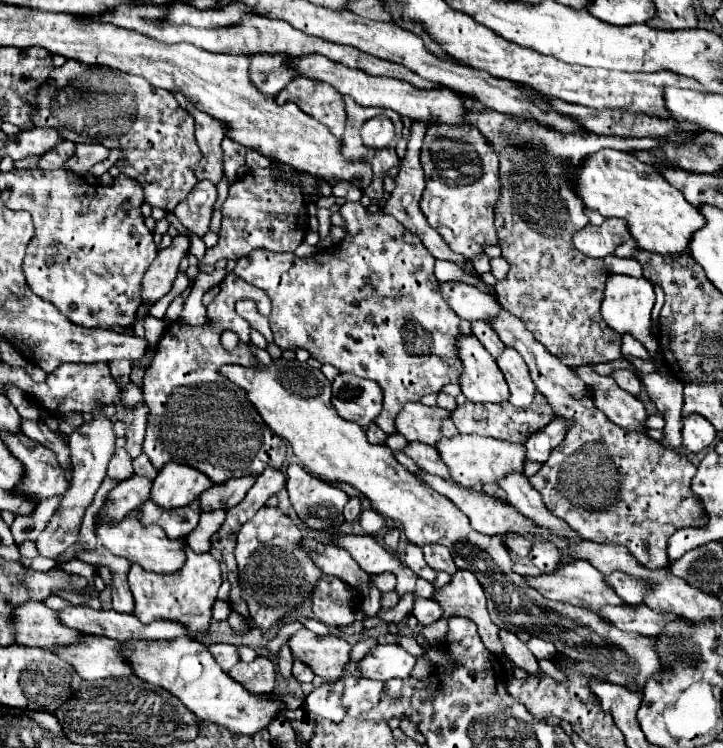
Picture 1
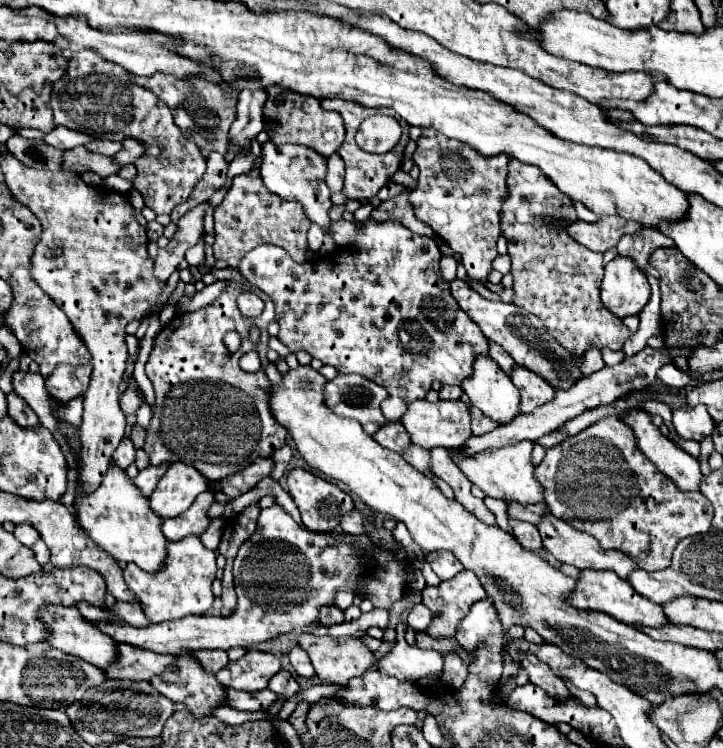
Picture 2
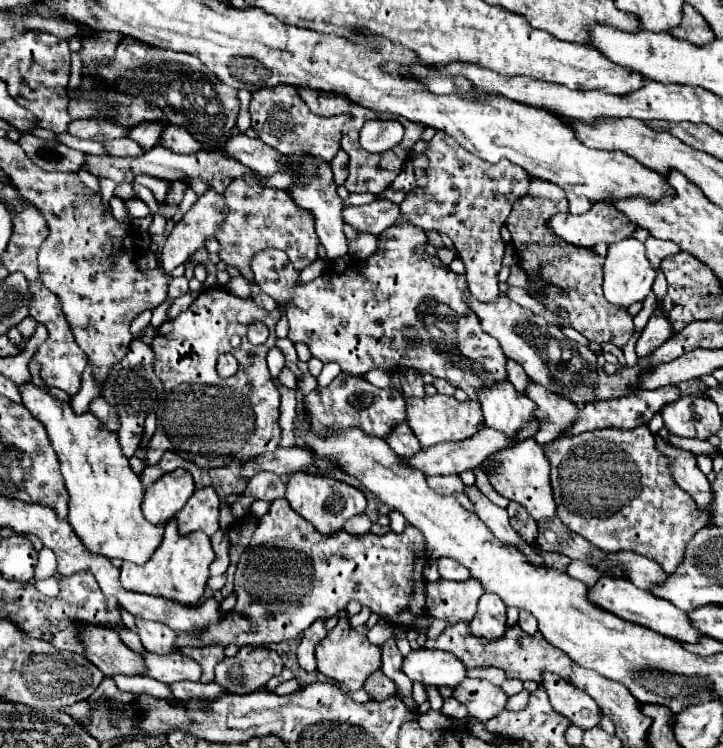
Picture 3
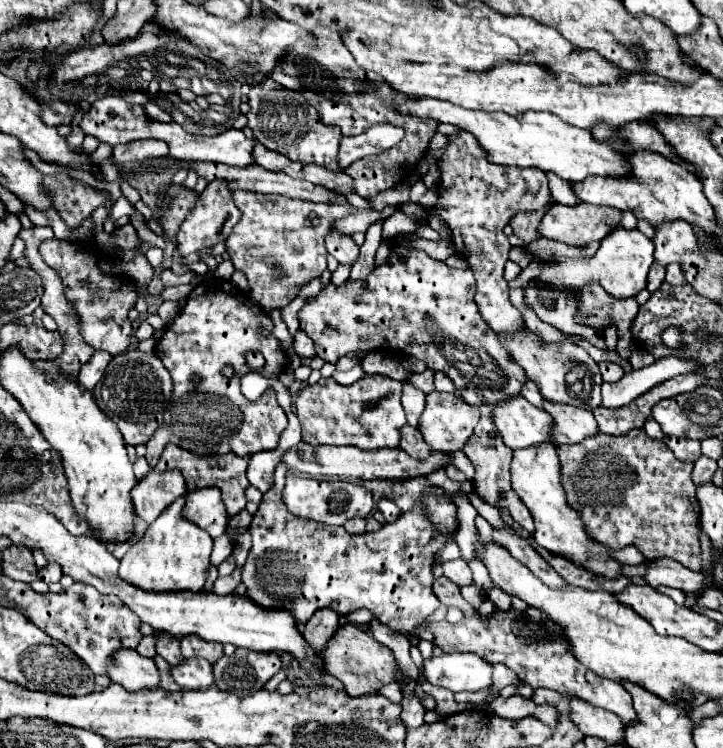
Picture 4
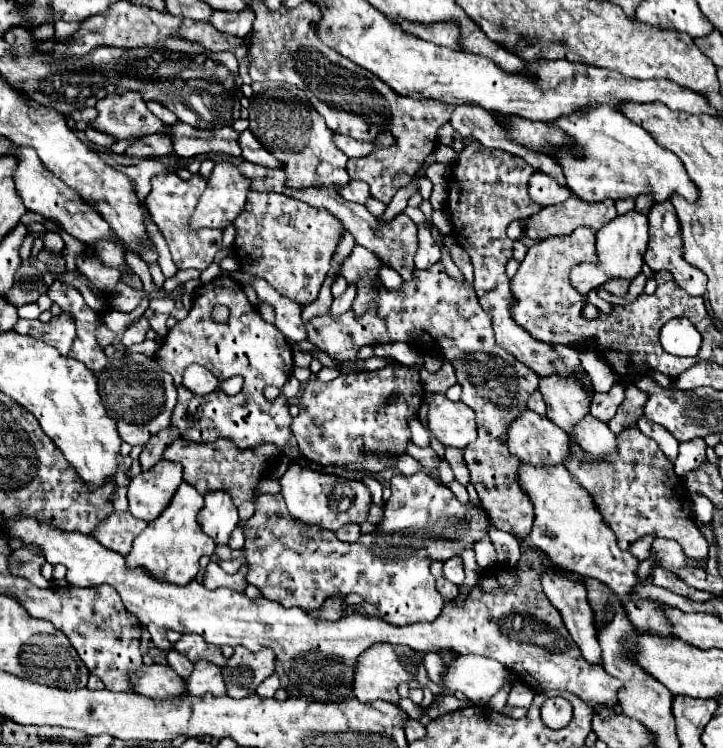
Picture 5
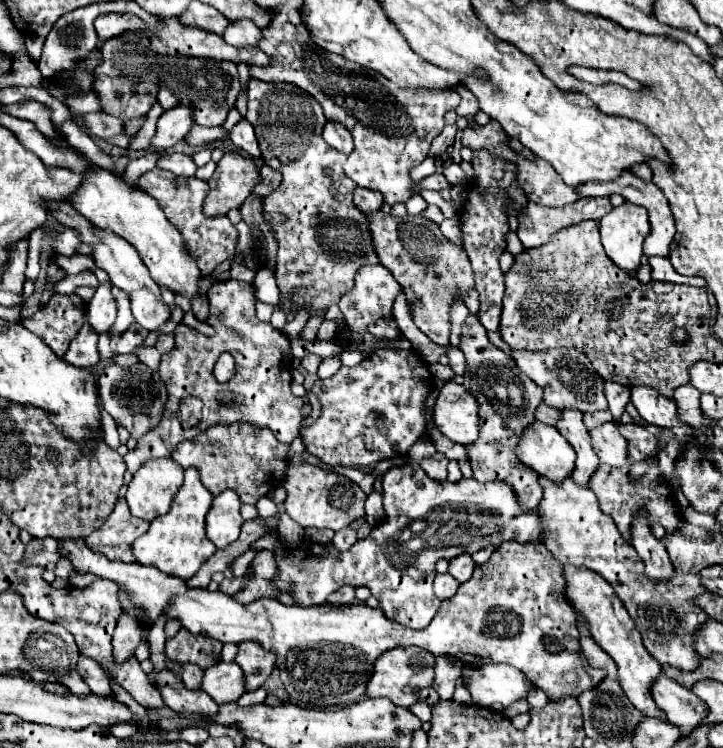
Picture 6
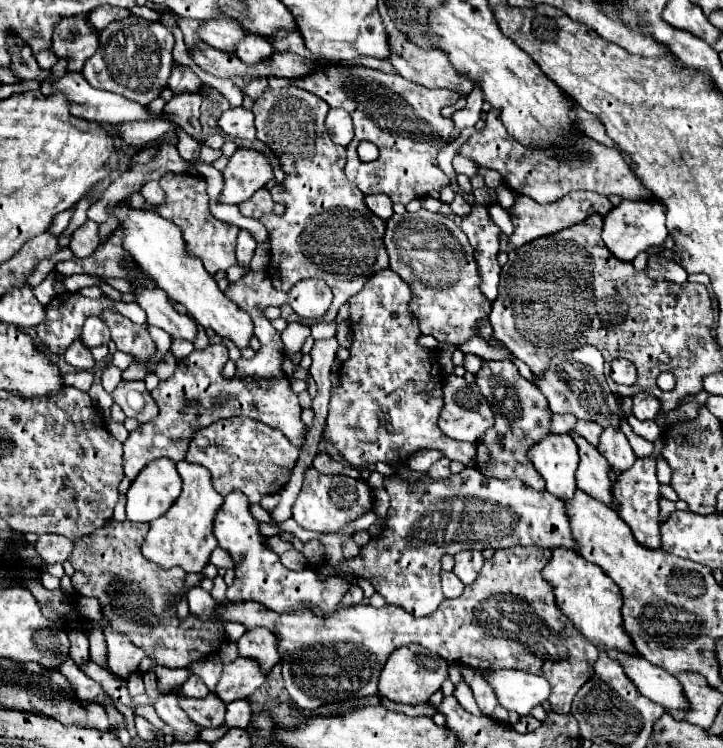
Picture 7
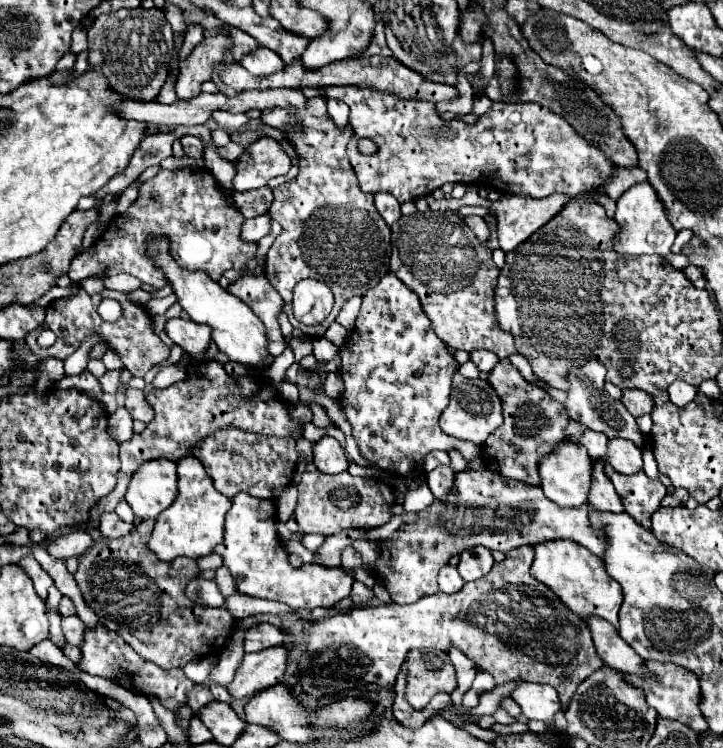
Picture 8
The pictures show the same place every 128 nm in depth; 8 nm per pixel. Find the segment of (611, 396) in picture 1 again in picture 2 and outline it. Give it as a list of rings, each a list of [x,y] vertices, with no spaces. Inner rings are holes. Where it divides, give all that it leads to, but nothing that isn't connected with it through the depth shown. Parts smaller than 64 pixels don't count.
[[[630,412],[630,416],[622,416],[622,420],[632,428],[638,448],[658,466],[660,472],[670,476],[680,490],[698,490],[702,480],[698,460],[680,450],[670,438],[662,436],[652,424],[648,412]]]

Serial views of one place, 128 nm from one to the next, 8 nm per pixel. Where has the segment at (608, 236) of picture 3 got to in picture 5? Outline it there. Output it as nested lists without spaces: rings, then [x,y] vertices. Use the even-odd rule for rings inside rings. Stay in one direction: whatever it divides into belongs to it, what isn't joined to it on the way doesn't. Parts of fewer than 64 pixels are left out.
[[[570,198],[562,204],[546,206],[538,214],[534,214],[528,222],[526,236],[530,238],[548,238],[548,236],[566,236],[574,232],[578,226],[588,226],[592,230],[600,230],[606,222],[614,220],[616,208],[612,200],[586,204],[584,200]]]

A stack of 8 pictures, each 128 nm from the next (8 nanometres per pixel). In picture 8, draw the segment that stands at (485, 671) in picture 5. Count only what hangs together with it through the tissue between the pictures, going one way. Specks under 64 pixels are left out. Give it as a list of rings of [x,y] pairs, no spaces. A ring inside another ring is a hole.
[[[518,682],[518,688],[514,688],[512,700],[522,708],[522,714],[526,718],[542,720],[548,726],[552,726],[552,718],[560,710],[558,694],[548,684]]]

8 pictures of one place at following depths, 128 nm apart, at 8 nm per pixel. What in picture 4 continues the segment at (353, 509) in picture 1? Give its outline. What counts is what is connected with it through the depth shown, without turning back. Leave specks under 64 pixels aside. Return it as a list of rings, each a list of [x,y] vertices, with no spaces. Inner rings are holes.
[[[350,518],[346,524],[344,524],[346,532],[350,534],[364,534],[366,532],[366,520],[364,518]]]

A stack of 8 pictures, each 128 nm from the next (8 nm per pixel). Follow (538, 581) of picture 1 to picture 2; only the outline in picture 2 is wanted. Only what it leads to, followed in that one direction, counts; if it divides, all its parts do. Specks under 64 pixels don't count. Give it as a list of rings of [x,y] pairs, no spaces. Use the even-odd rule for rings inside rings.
[[[594,568],[580,570],[580,576],[576,578],[576,586],[574,586],[574,592],[570,592],[570,596],[568,596],[568,602],[580,610],[604,612],[630,626],[644,624],[644,626],[658,628],[668,622],[660,604],[654,604],[652,600],[644,600],[642,596],[638,596],[634,592],[634,588],[630,588],[630,584],[626,584],[626,580],[622,580],[620,576],[614,576],[614,572],[610,572],[610,570],[594,570]]]

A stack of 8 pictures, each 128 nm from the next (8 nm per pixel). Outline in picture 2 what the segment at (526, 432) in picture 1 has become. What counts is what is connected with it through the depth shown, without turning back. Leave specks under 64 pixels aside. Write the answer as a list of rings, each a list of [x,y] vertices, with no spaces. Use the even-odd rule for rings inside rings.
[[[470,406],[470,418],[472,418],[472,436],[482,436],[486,432],[492,432],[496,426],[500,424],[494,424],[494,420],[486,420],[486,416],[482,416],[482,412],[478,412],[478,408]]]

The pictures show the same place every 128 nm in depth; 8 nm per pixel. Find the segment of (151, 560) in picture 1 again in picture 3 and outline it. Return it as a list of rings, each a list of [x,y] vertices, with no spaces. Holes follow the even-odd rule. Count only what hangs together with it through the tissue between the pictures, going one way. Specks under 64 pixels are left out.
[[[34,384],[18,386],[24,406],[38,418],[52,440],[58,454],[62,476],[70,494],[68,522],[76,536],[94,554],[106,558],[120,558],[134,564],[144,564],[158,548],[164,536],[162,524],[150,524],[142,516],[144,486],[140,478],[130,470],[128,458],[122,454],[118,436],[102,428],[94,414],[74,414],[68,402],[60,402]]]

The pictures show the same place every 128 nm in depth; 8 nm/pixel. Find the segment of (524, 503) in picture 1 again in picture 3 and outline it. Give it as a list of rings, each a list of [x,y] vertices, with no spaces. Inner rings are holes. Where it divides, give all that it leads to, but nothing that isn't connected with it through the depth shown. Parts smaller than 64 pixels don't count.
[[[634,552],[606,554],[606,560],[622,564],[622,570],[630,578],[630,582],[642,590],[648,590],[666,578],[666,572],[662,570],[662,566],[658,566],[654,560],[648,560],[648,558],[638,556]]]

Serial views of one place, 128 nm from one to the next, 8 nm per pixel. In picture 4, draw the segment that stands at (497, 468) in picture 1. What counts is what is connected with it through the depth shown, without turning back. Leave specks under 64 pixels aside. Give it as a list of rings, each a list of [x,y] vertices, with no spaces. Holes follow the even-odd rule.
[[[538,444],[538,448],[522,448],[514,452],[512,464],[512,490],[520,496],[520,500],[526,504],[526,508],[534,514],[534,540],[550,550],[568,556],[576,566],[582,566],[594,574],[606,576],[606,578],[618,578],[620,576],[620,564],[608,556],[608,548],[604,544],[598,544],[590,540],[584,532],[584,524],[568,504],[566,504],[566,492],[560,484],[560,462],[556,456],[554,444]]]

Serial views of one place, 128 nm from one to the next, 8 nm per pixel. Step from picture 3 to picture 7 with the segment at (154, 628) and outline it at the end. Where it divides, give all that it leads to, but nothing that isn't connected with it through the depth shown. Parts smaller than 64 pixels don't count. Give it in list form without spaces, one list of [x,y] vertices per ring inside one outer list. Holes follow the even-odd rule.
[[[194,674],[188,676],[188,680],[182,684],[180,692],[182,692],[182,696],[190,696],[190,698],[204,698],[204,696],[210,694],[206,684],[198,676],[194,676]]]

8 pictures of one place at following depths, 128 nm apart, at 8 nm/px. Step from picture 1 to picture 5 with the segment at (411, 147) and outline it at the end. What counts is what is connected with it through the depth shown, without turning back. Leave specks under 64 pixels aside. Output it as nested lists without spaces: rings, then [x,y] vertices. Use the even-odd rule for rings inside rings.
[[[248,192],[246,208],[234,220],[234,226],[234,254],[240,270],[264,278],[274,290],[286,294],[300,306],[316,300],[330,268],[330,258],[346,232],[332,212],[276,192]]]

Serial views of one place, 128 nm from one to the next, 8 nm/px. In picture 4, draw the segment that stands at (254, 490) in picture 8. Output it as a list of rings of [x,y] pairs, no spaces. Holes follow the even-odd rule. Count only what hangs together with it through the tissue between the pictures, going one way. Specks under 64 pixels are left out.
[[[168,444],[158,460],[158,464],[154,466],[156,472],[164,472],[164,470],[180,470],[184,474],[184,480],[188,484],[188,490],[196,490],[196,488],[206,488],[206,486],[216,486],[222,492],[222,502],[226,506],[226,514],[228,520],[238,514],[244,506],[246,506],[246,496],[244,490],[248,488],[248,478],[246,478],[246,466],[248,466],[248,458],[240,458],[232,452],[222,454],[222,456],[198,456],[192,454],[188,450],[182,450],[174,444]]]

